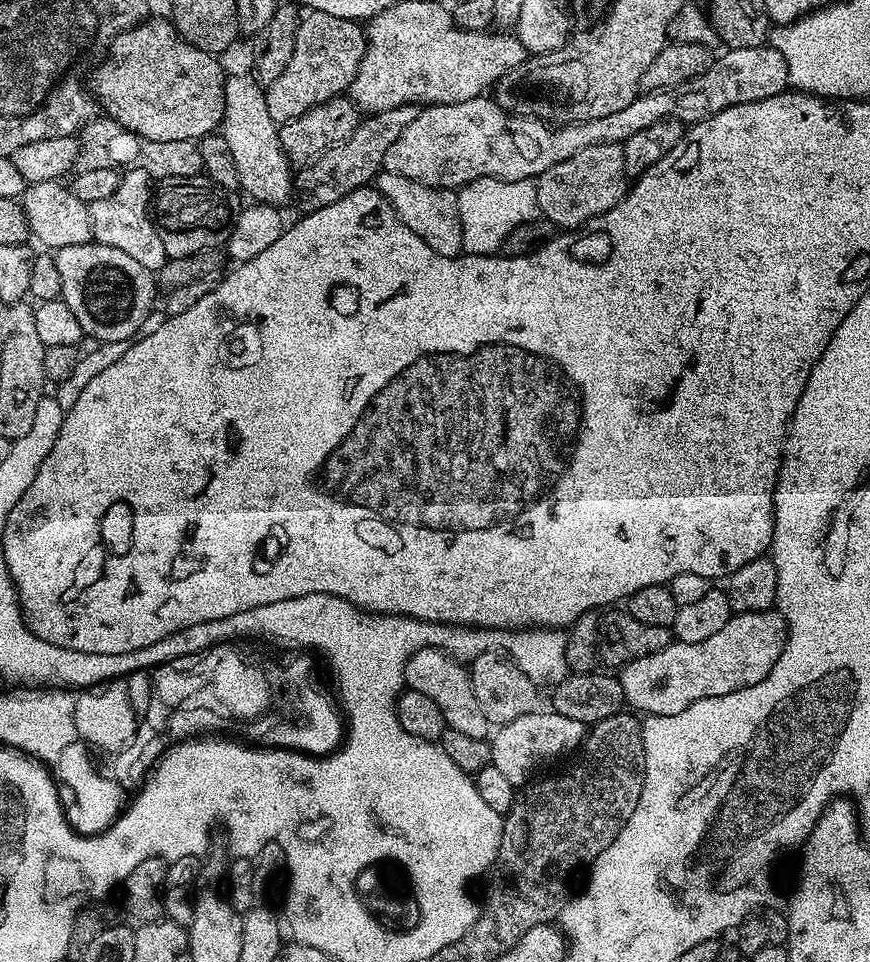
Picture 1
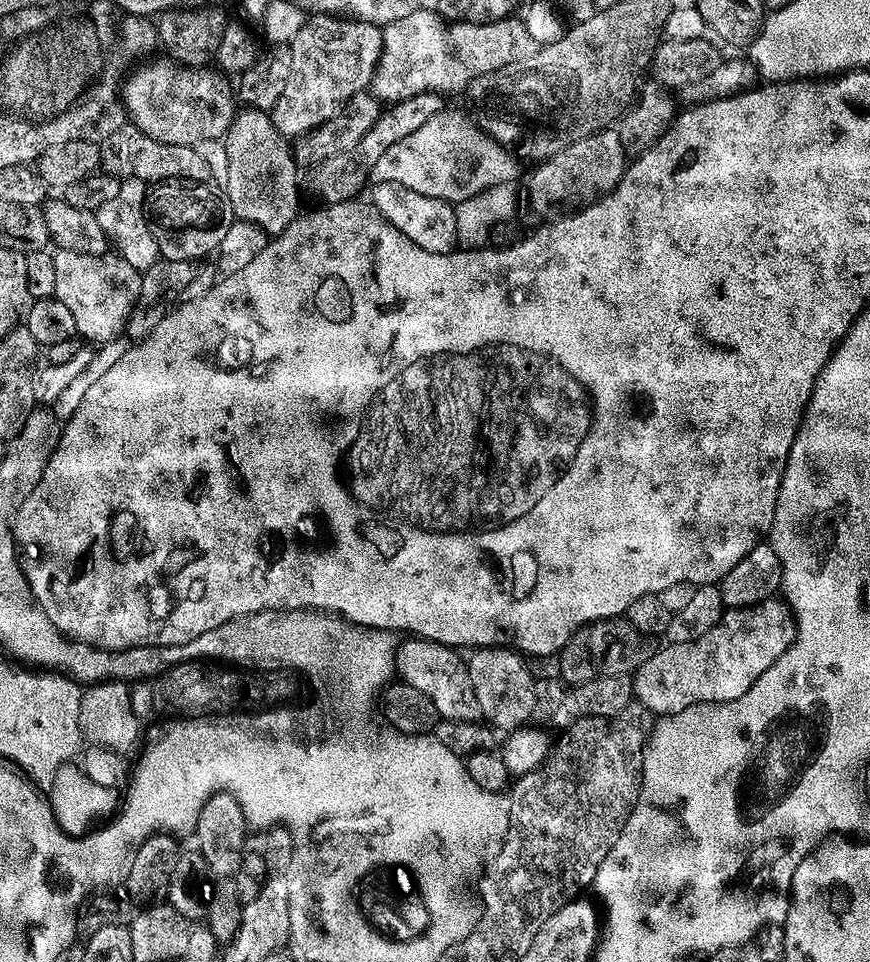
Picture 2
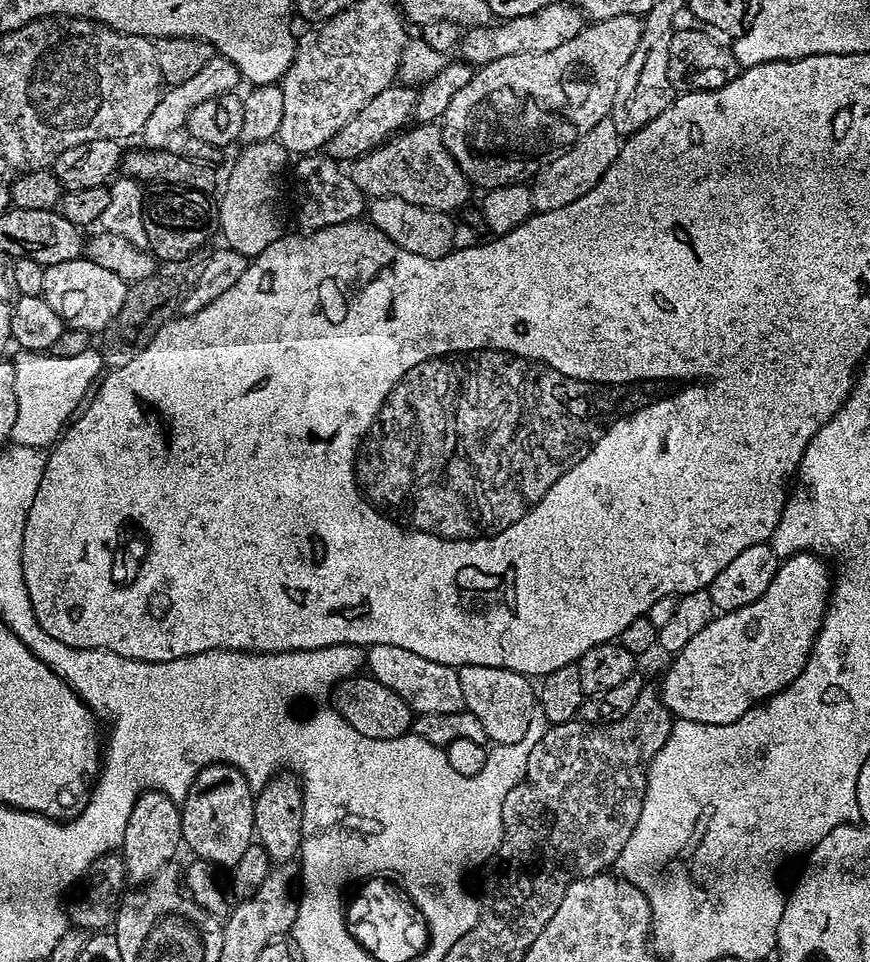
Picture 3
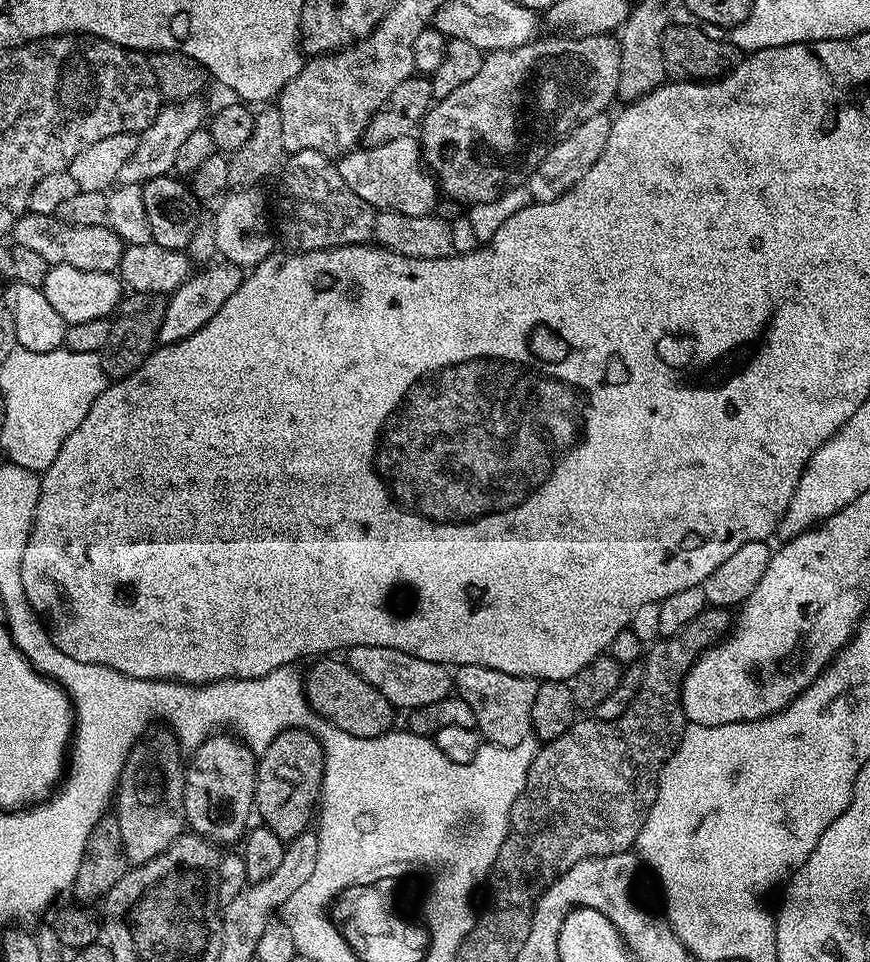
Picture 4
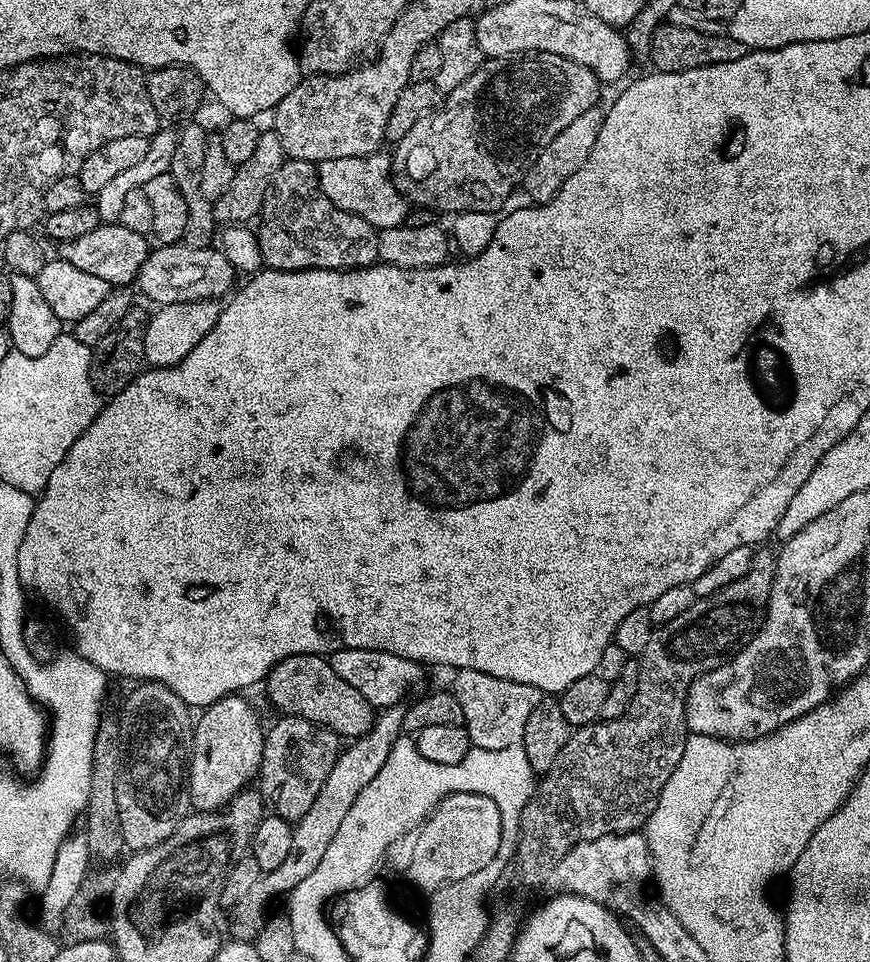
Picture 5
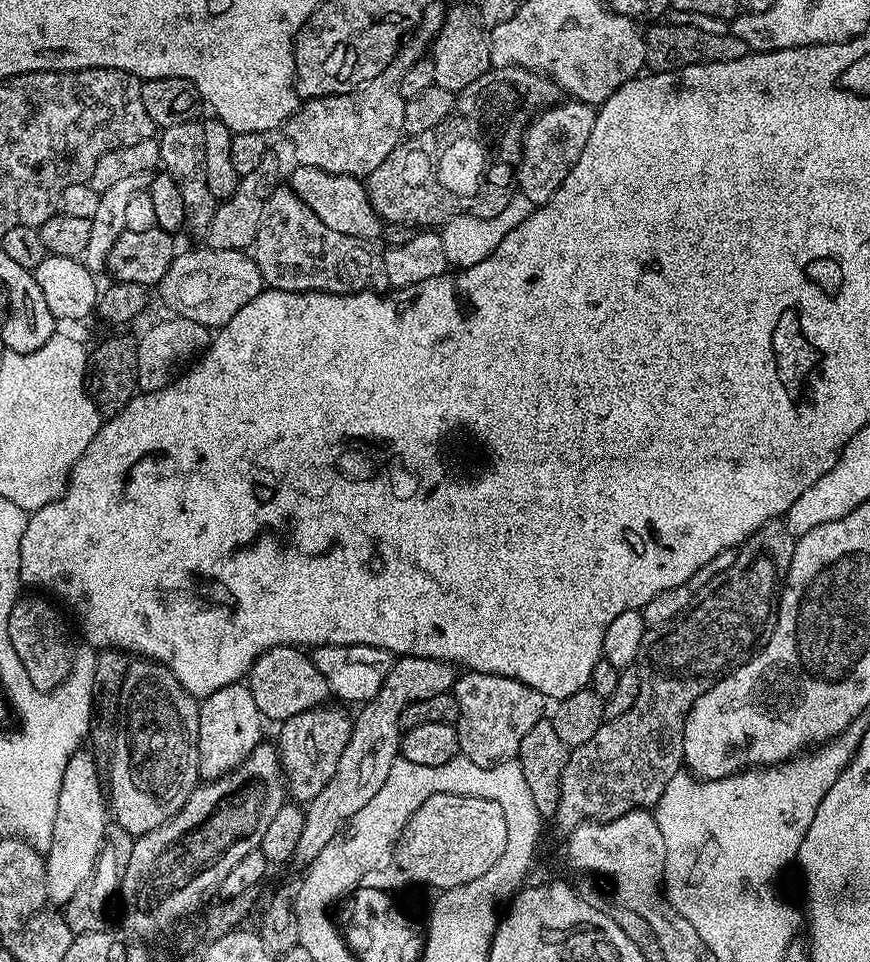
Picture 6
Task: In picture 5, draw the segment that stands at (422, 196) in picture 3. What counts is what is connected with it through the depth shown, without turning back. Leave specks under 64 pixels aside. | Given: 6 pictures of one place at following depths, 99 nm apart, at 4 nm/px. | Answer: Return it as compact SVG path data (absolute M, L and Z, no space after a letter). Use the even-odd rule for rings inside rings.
M377 150L369 156L321 160L316 164L316 177L322 194L326 194L336 208L370 222L374 229L397 228L409 219L410 204L392 179L392 157L387 151Z

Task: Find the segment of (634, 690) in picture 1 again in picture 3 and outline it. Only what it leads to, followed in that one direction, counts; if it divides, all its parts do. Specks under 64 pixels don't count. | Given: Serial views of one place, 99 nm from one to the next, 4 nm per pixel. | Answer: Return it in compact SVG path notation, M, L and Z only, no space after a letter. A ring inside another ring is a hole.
M796 552L794 555L787 557L779 565L773 581L770 582L769 589L756 602L752 605L742 606L741 609L736 609L733 612L719 613L709 622L706 630L694 634L694 638L690 638L690 642L686 647L681 652L675 653L673 660L676 661L669 666L664 681L658 684L658 695L676 720L689 720L690 722L702 722L703 724L729 724L738 718L742 718L742 714L746 714L746 710L750 710L754 705L760 704L767 700L769 696L773 696L775 692L781 692L786 686L790 686L790 682L794 682L794 678L798 678L798 674L802 674L802 670L812 653L816 635L820 633L820 627L824 621L824 612L828 609L828 598L832 595L834 576L831 571L828 573L828 568L824 564L827 563L814 552Z

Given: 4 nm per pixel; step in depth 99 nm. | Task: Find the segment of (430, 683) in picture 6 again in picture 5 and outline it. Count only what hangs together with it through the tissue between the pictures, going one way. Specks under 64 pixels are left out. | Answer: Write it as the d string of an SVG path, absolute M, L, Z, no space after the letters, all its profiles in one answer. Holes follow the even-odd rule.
M400 706L385 708L377 715L376 721L372 723L372 728L366 735L355 737L349 743L352 745L348 749L345 747L339 753L333 770L330 771L326 782L322 783L322 788L311 803L310 810L306 811L306 814L294 824L292 829L294 839L290 842L288 857L276 869L260 875L258 882L254 882L250 890L246 890L245 896L238 898L238 902L231 905L232 932L236 935L233 937L237 941L255 941L257 934L262 930L264 921L270 915L268 903L275 896L287 897L294 890L294 886L302 882L302 878L310 878L318 862L322 862L322 857L325 856L330 842L334 842L334 834L338 834L338 823L331 820L332 812L343 814L350 810L350 806L354 806L358 794L362 794L362 790L366 790L366 786L374 782L378 770L386 766L386 758L390 756L392 744L395 740L401 739L403 732L404 708Z

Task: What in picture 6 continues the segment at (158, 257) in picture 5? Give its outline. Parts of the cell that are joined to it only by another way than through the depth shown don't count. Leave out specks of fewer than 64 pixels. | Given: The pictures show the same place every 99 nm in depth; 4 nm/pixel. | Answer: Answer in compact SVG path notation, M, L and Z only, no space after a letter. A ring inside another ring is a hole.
M201 246L193 252L181 251L172 259L170 270L160 279L158 291L165 306L173 308L175 315L198 322L209 330L218 330L265 287L255 259L247 251Z

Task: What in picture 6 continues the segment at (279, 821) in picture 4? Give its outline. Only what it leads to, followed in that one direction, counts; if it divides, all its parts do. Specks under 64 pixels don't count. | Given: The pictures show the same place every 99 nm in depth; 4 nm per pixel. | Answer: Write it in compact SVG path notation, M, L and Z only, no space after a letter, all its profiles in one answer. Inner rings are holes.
M321 706L314 710L303 711L281 721L280 732L276 738L280 765L288 777L289 797L300 804L307 804L318 796L334 776L339 759L346 750L352 737L352 721L340 708Z

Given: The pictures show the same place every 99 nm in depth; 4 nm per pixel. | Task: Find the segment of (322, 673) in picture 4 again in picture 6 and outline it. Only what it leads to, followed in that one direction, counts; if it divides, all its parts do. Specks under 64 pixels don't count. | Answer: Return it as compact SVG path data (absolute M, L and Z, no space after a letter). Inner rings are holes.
M296 646L266 650L253 662L246 683L250 694L254 694L260 715L268 722L281 722L292 715L327 705L332 696L326 678L322 678L318 666L314 666L311 655Z

